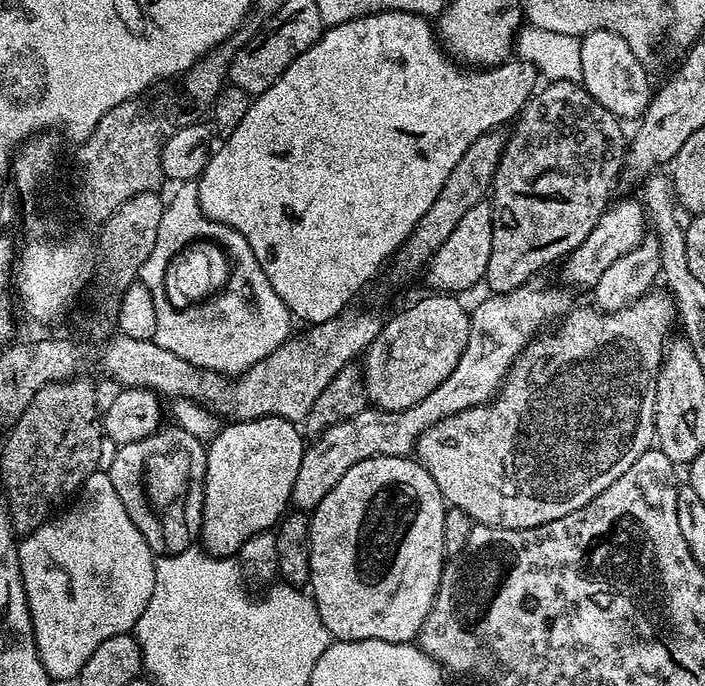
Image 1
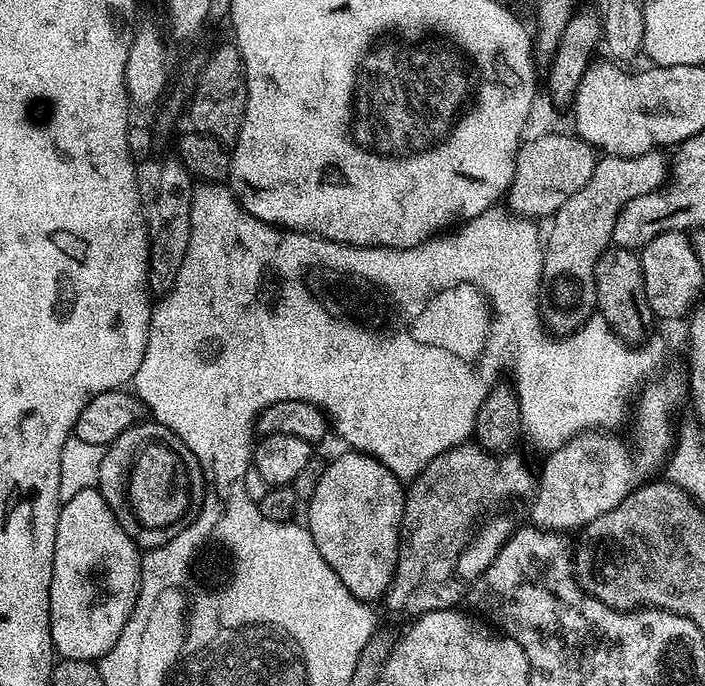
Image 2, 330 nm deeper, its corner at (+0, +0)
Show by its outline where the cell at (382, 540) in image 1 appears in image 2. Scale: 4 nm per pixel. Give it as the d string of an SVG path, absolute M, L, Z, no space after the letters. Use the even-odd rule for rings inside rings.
M344 450L337 460L328 460L324 466L322 478L318 478L318 486L314 486L314 494L306 501L308 520L306 527L314 538L314 546L318 546L318 554L326 558L330 570L338 574L342 586L359 600L373 602L385 595L396 575L396 559L400 549L400 523L404 513L404 494L402 481L396 477L382 462L365 452Z

